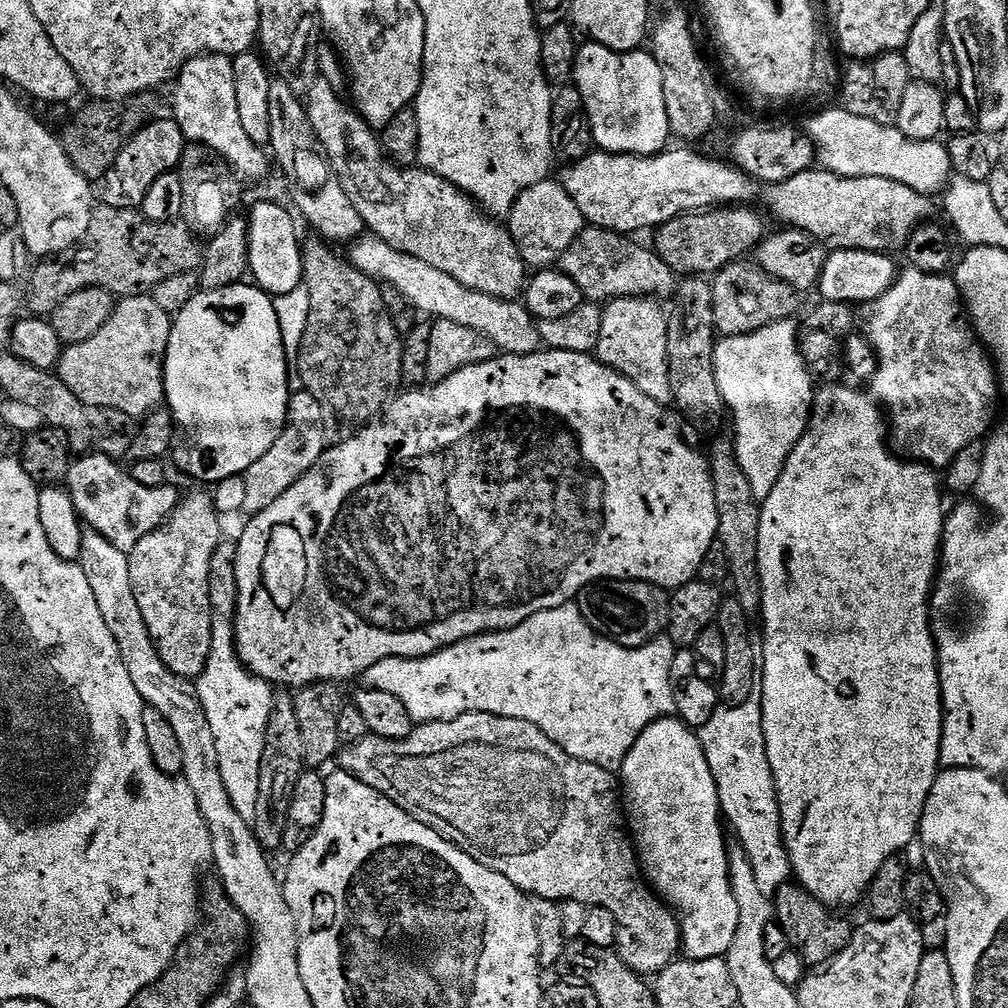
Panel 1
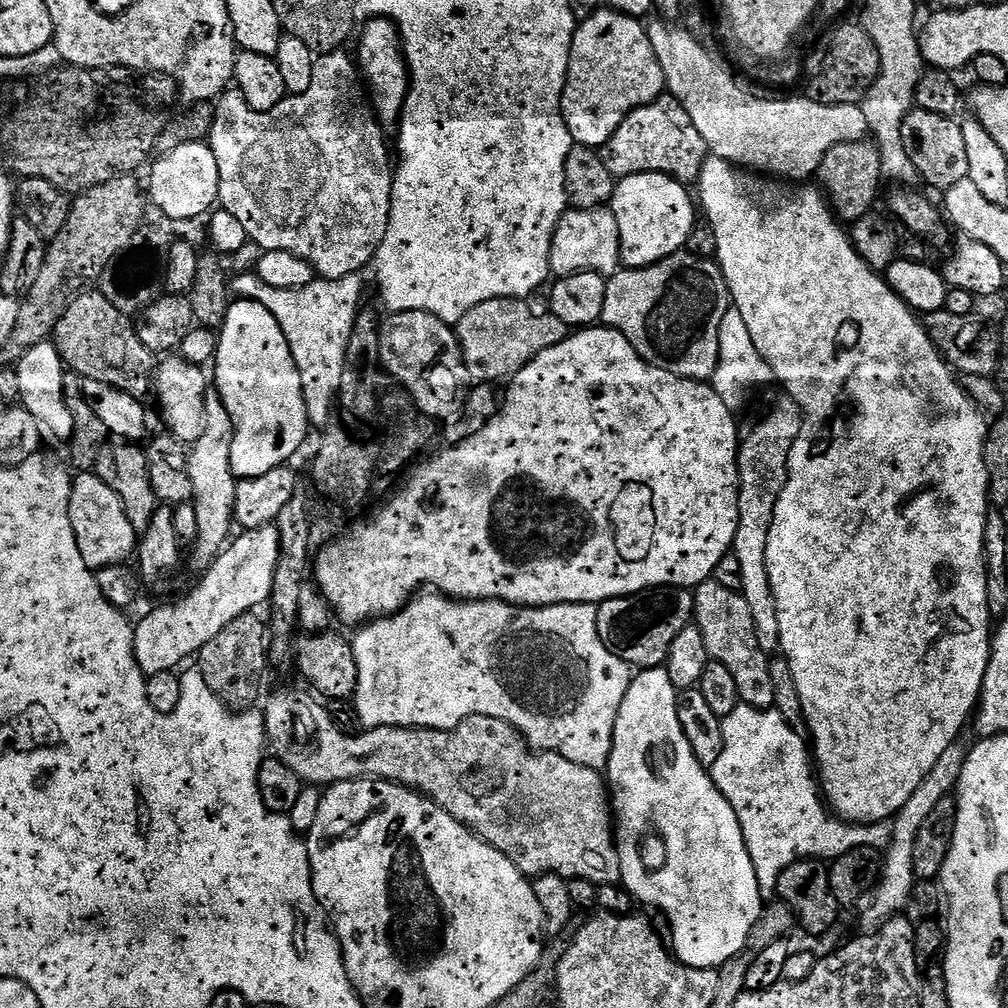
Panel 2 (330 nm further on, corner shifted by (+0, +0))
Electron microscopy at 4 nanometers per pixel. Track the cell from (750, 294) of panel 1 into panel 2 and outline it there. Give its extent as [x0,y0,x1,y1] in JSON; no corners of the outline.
[816,138,883,224]

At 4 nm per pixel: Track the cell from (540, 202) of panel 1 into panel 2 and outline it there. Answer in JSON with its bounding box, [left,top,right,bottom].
[550,207,620,278]

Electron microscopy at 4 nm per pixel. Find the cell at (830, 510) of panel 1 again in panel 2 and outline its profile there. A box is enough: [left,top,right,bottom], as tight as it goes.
[698,158,994,824]

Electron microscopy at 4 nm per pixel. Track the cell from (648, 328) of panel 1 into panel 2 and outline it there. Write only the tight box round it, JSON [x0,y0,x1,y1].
[602,250,729,382]

